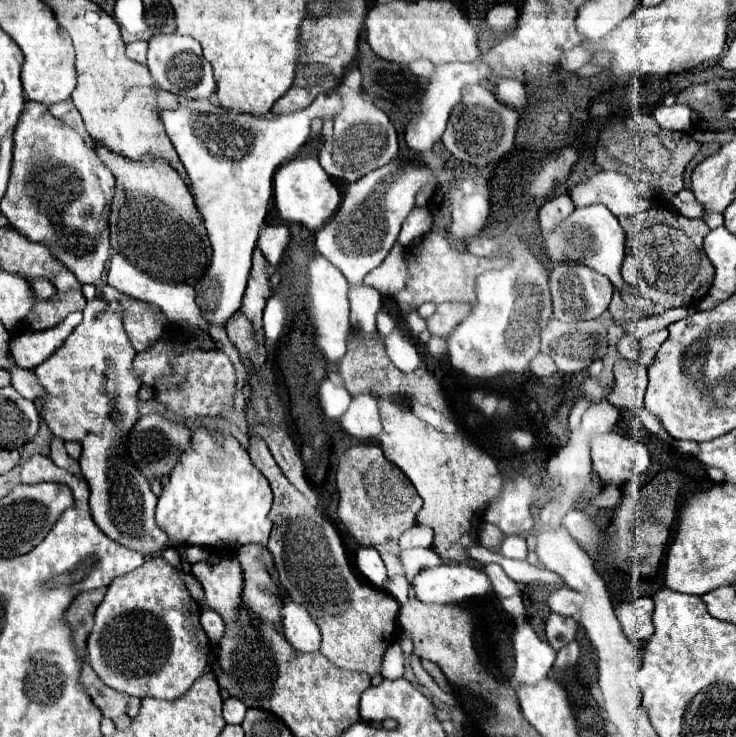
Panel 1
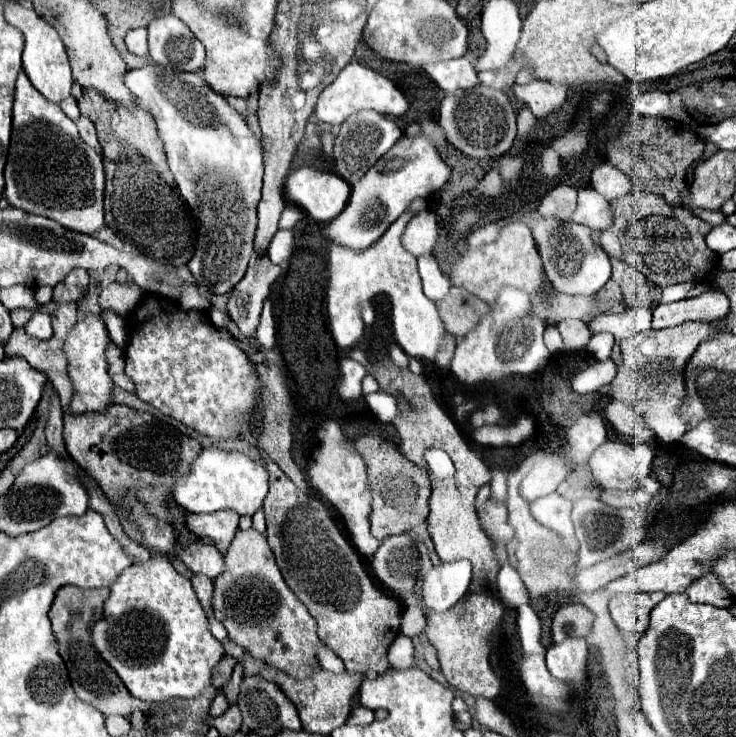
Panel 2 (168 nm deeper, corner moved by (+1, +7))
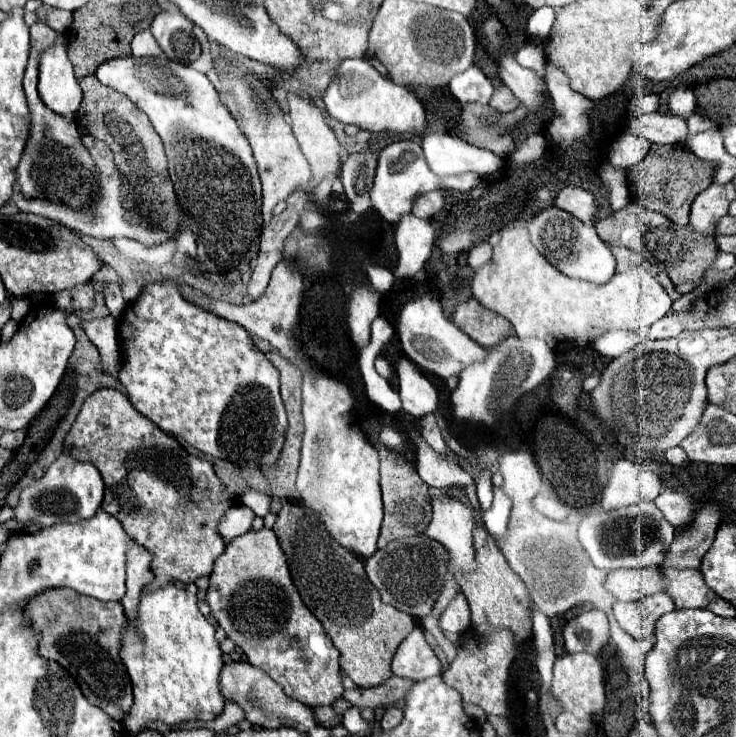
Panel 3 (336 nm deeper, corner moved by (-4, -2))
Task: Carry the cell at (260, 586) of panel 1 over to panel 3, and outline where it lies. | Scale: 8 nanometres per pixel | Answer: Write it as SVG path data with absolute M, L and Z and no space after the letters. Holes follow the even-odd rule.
M267 527L259 531L249 529L233 543L227 543L225 551L215 561L213 575L209 575L207 603L219 627L247 655L247 661L263 669L275 683L279 683L287 697L297 699L309 707L321 707L321 705L331 705L335 699L343 695L339 651L329 641L329 635L325 633L317 617L313 617L313 613L309 613L309 609L301 601L297 587L293 585L289 575L287 557L273 529L267 529Z

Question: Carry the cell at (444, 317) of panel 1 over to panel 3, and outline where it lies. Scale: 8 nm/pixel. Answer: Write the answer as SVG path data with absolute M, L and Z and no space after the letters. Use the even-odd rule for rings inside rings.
M475 299L459 303L451 321L483 347L493 347L503 341L503 337L513 335L513 325L505 317L483 307Z

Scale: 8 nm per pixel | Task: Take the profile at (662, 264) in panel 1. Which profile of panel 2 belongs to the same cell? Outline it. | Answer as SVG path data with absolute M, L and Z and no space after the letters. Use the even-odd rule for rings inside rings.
M630 192L610 202L614 224L600 234L600 246L608 256L628 262L652 284L666 288L672 284L708 284L718 256L706 246L704 238L712 230L708 222L692 216L682 206L672 206L664 198L648 192Z

